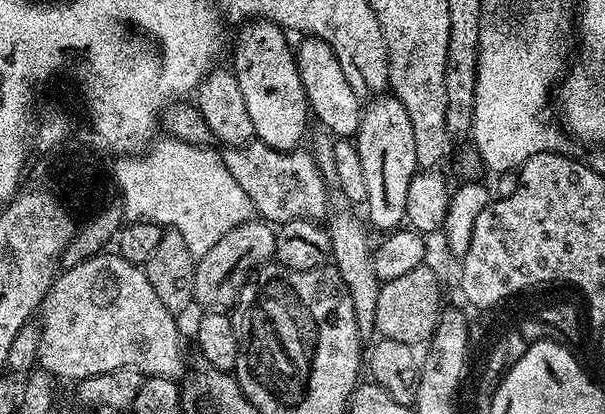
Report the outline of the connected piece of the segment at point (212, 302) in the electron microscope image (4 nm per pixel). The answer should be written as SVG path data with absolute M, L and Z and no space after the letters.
M253 218L240 224L234 230L227 232L206 254L202 254L196 261L194 274L195 303L205 304L208 310L228 310L235 302L244 279L251 268L259 266L263 260L272 260L276 255L276 234L271 223L260 218Z

